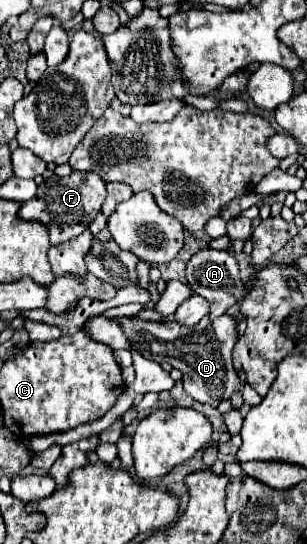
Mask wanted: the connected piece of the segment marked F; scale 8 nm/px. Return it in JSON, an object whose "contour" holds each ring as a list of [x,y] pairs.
{"contour":[[[72,171],[72,175],[68,177],[52,175],[50,179],[40,183],[38,193],[20,207],[18,217],[24,221],[42,223],[50,233],[50,243],[62,245],[76,239],[80,233],[84,233],[90,227],[104,199],[106,199],[106,183],[96,173]]]}

